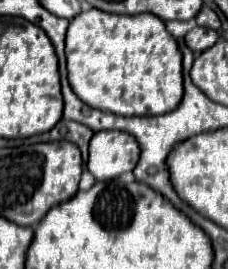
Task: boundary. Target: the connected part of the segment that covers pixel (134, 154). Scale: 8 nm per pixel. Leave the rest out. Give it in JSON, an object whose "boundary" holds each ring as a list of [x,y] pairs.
{"boundary":[[[100,131],[90,141],[88,171],[98,179],[114,179],[134,171],[140,159],[138,141],[126,131]]]}

